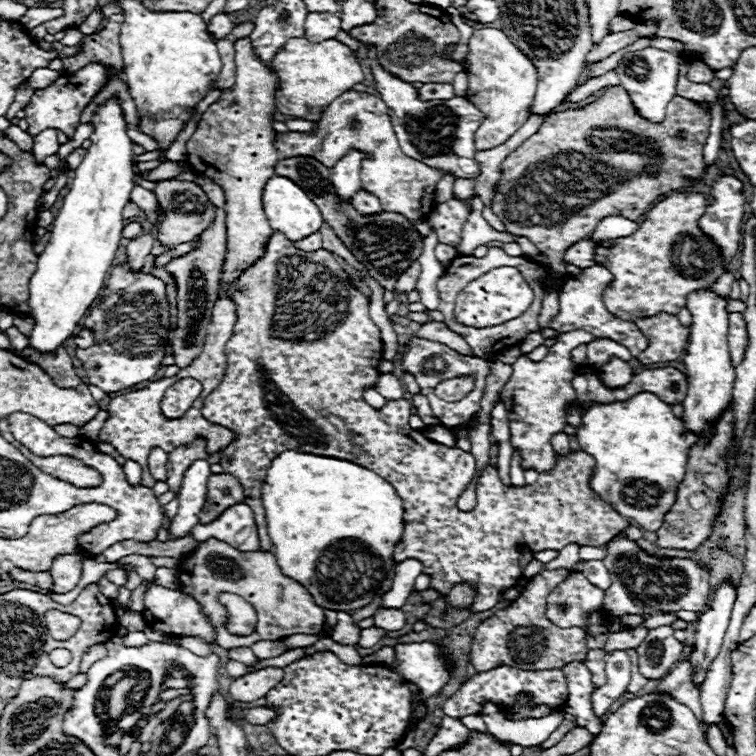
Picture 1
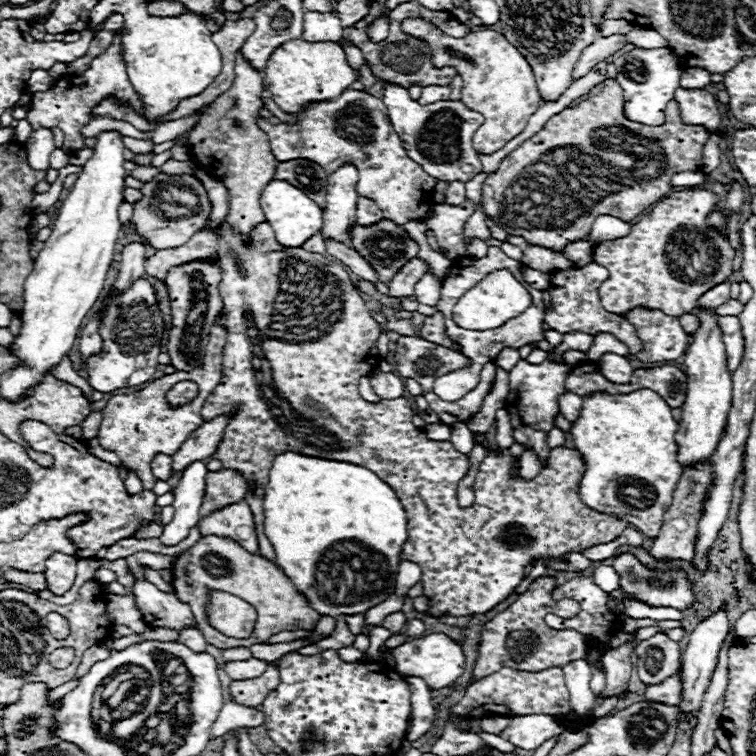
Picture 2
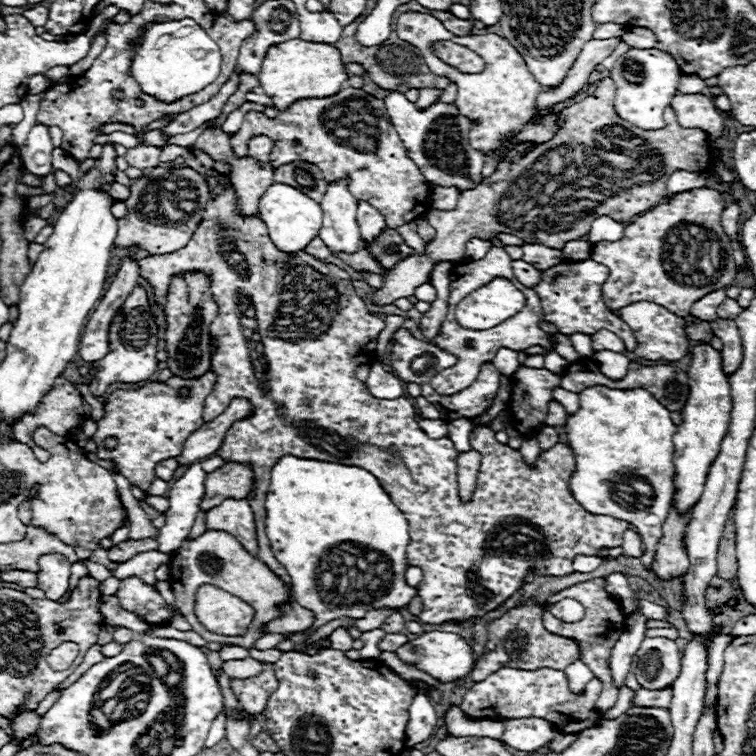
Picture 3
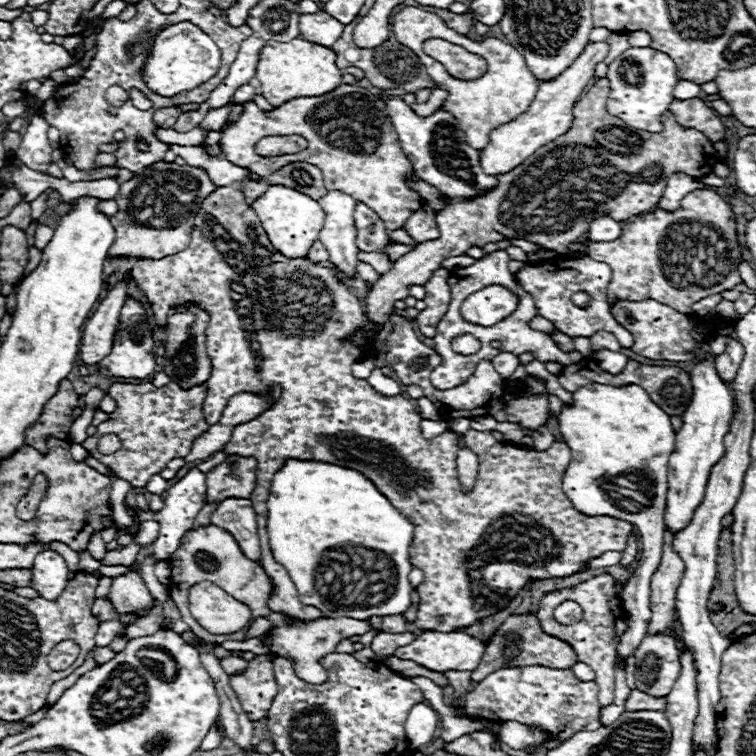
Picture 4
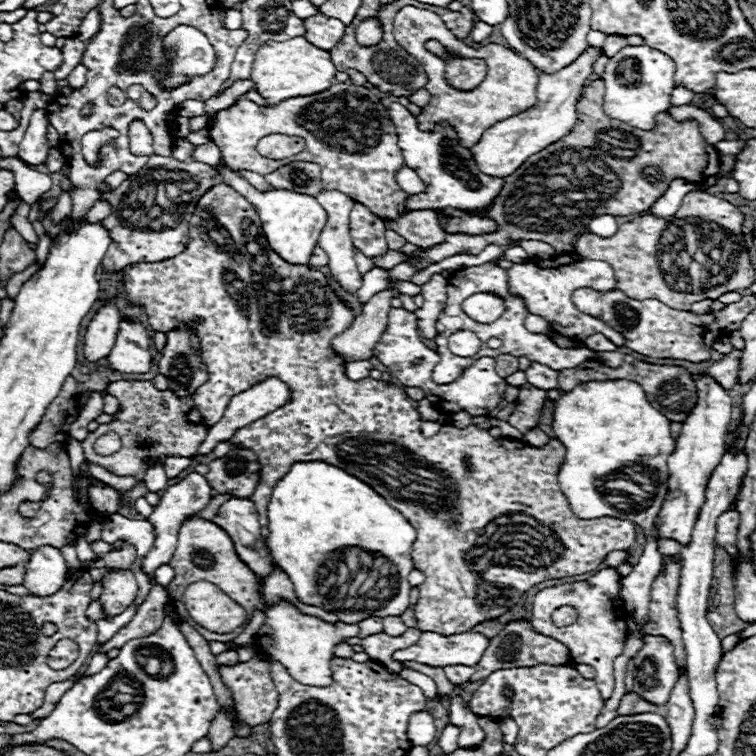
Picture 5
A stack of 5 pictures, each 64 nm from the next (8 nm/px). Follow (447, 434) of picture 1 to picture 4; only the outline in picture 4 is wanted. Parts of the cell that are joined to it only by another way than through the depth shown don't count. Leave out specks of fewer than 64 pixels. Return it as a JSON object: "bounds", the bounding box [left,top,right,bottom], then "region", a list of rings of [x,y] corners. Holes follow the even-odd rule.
{"bounds":[422,420,448,438],"region":[[[422,420],[422,434],[426,438],[432,438],[432,436],[438,436],[442,434],[444,430],[448,430],[448,424],[444,420]]]}

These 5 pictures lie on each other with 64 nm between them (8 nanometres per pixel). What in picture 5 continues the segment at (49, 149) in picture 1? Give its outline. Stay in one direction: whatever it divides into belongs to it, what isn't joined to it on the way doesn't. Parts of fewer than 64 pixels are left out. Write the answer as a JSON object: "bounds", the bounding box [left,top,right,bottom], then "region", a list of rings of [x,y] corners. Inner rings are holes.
{"bounds":[18,110,48,164],"region":[[[36,110],[30,116],[30,124],[26,128],[26,134],[20,142],[18,158],[28,164],[44,164],[48,154],[48,140],[46,140],[46,110]]]}

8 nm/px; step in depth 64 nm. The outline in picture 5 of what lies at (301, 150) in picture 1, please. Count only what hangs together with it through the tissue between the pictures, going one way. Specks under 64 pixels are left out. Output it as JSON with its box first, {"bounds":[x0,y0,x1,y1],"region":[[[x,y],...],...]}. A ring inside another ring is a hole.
{"bounds":[208,82,408,218],"region":[[[338,82],[320,94],[288,98],[276,106],[258,106],[246,98],[238,98],[234,106],[216,114],[208,132],[210,140],[214,140],[222,152],[222,162],[232,170],[270,174],[294,160],[316,162],[322,168],[322,184],[326,190],[348,194],[380,218],[398,218],[402,202],[408,196],[400,190],[394,178],[396,170],[406,164],[402,150],[398,148],[396,126],[392,124],[382,100],[364,86]],[[270,134],[300,136],[304,138],[306,148],[292,158],[264,158],[256,152],[256,144],[260,138]]]}

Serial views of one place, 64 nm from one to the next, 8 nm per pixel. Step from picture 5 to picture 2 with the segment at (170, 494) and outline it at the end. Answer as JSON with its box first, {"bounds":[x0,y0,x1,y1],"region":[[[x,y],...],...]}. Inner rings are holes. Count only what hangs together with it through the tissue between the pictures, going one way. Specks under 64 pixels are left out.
{"bounds":[160,460,208,546],"region":[[[202,460],[192,462],[184,470],[176,488],[172,490],[174,518],[170,524],[164,526],[164,532],[160,536],[160,542],[164,546],[176,546],[178,542],[182,542],[188,536],[190,528],[194,528],[198,524],[198,520],[200,520],[198,510],[200,510],[200,504],[204,498],[206,474],[208,474],[208,470]]]}

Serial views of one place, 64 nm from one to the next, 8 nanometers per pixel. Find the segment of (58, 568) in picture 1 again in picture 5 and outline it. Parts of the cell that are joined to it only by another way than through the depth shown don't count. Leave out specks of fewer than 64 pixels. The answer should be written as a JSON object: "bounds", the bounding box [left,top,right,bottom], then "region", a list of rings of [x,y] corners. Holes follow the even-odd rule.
{"bounds":[22,546,68,596],"region":[[[40,546],[40,548],[32,550],[32,556],[24,564],[24,568],[26,568],[26,572],[24,572],[22,586],[28,588],[30,594],[34,594],[34,596],[52,596],[52,594],[56,594],[56,590],[60,590],[60,586],[64,584],[64,574],[68,572],[64,556],[54,546]]]}

